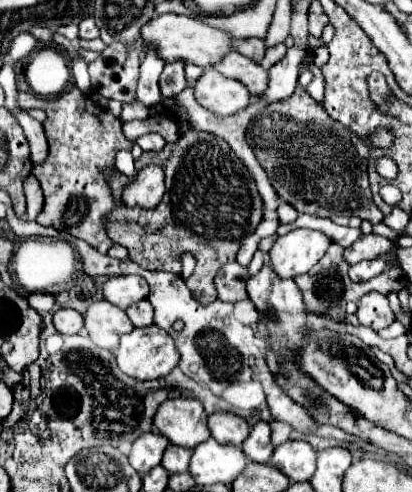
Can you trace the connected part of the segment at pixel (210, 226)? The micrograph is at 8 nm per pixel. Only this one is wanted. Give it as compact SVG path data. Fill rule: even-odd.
M189 130L185 136L181 136L175 144L169 144L167 146L169 148L169 156L165 158L163 156L163 150L161 150L161 156L159 156L159 166L163 166L163 170L165 170L165 196L163 196L163 200L161 200L161 204L157 206L157 208L153 208L153 210L145 210L145 208L129 208L127 212L125 212L125 208L115 208L113 212L109 212L109 216L105 216L105 228L107 228L107 234L111 236L111 240L115 242L115 244L121 244L121 246L125 246L127 250L129 250L129 258L135 262L135 264L139 264L141 268L147 268L147 270L169 270L169 272L181 272L181 254L183 252L191 252L195 258L197 258L197 268L195 268L195 286L191 286L191 294L195 296L195 300L199 302L199 304L211 304L215 298L217 298L217 290L215 290L215 286L213 286L213 278L215 278L215 274L219 272L219 268L221 266L225 266L227 262L233 262L235 258L237 258L237 252L239 252L239 248L241 248L241 238L245 240L249 234L253 234L255 232L255 228L257 228L257 224L261 222L261 218L263 218L263 206L261 206L261 198L259 198L259 192L257 192L257 188L255 188L255 182L253 182L253 178L251 178L251 174L247 172L247 168L243 166L243 162L231 152L231 148L229 148L229 144L223 140L223 138L217 138L217 136L211 136L211 134L205 134L205 132L195 132L195 130Z

